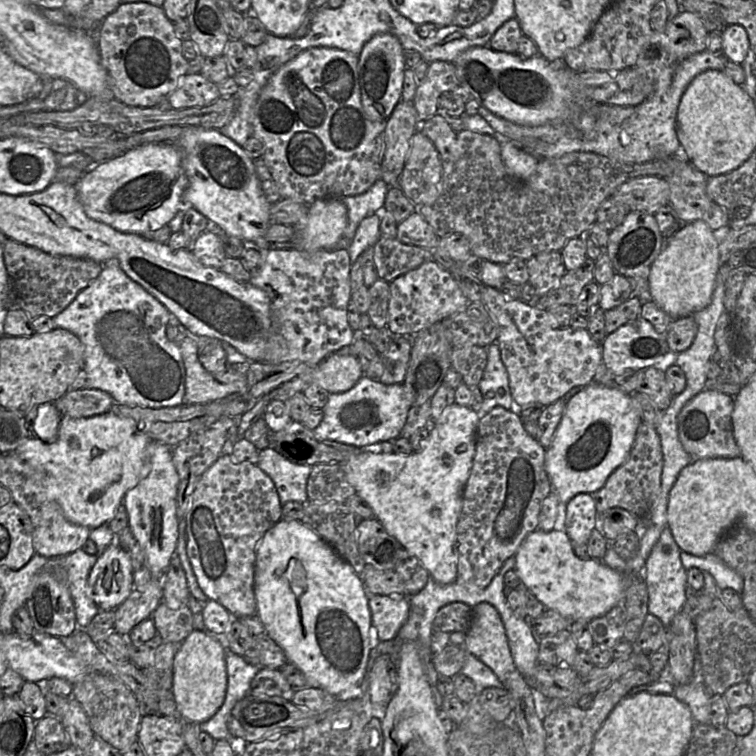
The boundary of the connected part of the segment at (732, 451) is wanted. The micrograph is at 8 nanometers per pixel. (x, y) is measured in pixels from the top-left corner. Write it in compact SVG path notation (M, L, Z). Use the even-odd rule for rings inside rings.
M704 389L688 401L677 417L679 439L693 460L741 456L732 430L734 397Z

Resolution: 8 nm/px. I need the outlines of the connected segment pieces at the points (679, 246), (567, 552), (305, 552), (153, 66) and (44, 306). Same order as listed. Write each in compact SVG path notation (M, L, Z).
M702 220L683 224L671 238L663 235L661 250L648 271L651 300L672 319L691 316L710 304L719 266L714 231Z
M535 530L527 535L519 546L515 557L514 571L521 583L532 592L546 609L555 610L563 617L571 620L591 620L601 617L613 607L623 605L629 578L611 569L601 560L590 558L582 560L574 553L574 547L565 531Z
M280 519L264 533L256 548L254 594L257 616L263 623L265 632L282 648L288 663L293 664L303 673L307 681L306 688L322 689L337 697L341 693L357 688L365 677L369 677L368 662L370 652L376 646L376 640L368 605L369 595L363 581L360 575L354 571L353 567L344 560L330 544L301 521Z
M147 2L123 3L100 24L97 46L114 98L127 106L151 108L167 98L187 75L182 42L162 7Z
M7 239L3 244L3 260L11 282L11 305L14 304L22 309L31 319L40 315L51 318L58 315L75 299L81 290L98 277L103 267L103 264L93 260L50 255L12 239Z

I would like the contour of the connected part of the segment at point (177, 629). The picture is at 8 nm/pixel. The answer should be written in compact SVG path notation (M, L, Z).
M161 602L155 609L152 620L158 636L164 642L181 644L194 630L193 617L188 606L171 609Z

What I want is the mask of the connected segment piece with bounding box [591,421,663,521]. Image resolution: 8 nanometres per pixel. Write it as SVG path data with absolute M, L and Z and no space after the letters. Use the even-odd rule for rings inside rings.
M642 421L627 460L608 476L602 488L591 493L598 516L612 508L622 508L646 521L661 491L662 469L663 454L656 427Z

